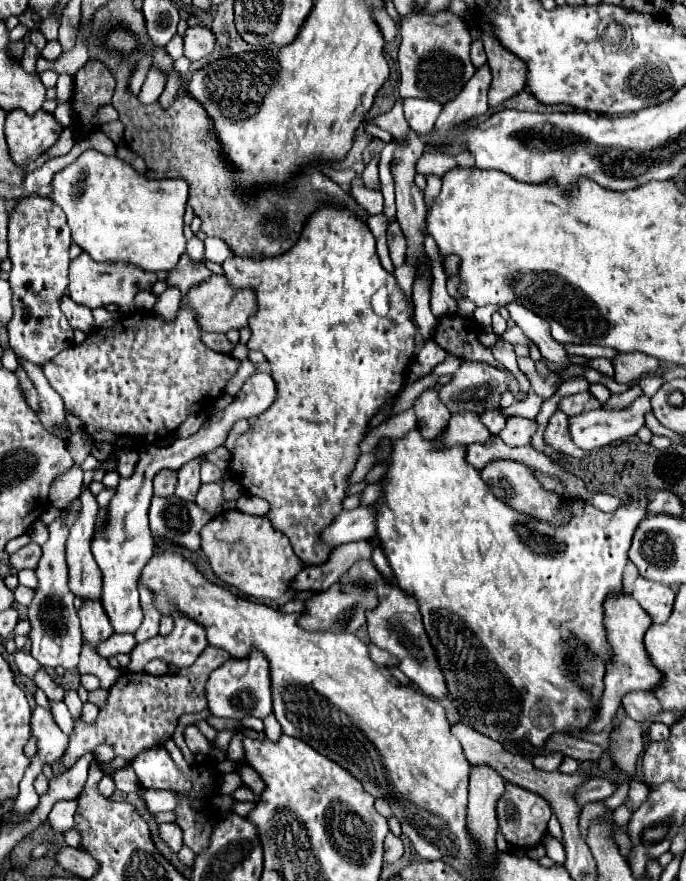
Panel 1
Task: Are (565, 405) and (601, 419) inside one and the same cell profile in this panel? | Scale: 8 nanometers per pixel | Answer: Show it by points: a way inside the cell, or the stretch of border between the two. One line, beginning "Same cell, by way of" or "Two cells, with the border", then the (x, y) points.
Two cells, with the border (569, 417), (582, 414), (582, 412), (585, 411), (589, 412), (590, 410), (597, 410), (598, 408), (603, 407)

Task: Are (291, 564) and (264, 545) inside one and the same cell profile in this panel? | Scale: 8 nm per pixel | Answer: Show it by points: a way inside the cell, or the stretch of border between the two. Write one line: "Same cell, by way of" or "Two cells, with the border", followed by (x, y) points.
Same cell, by way of (288, 567)

